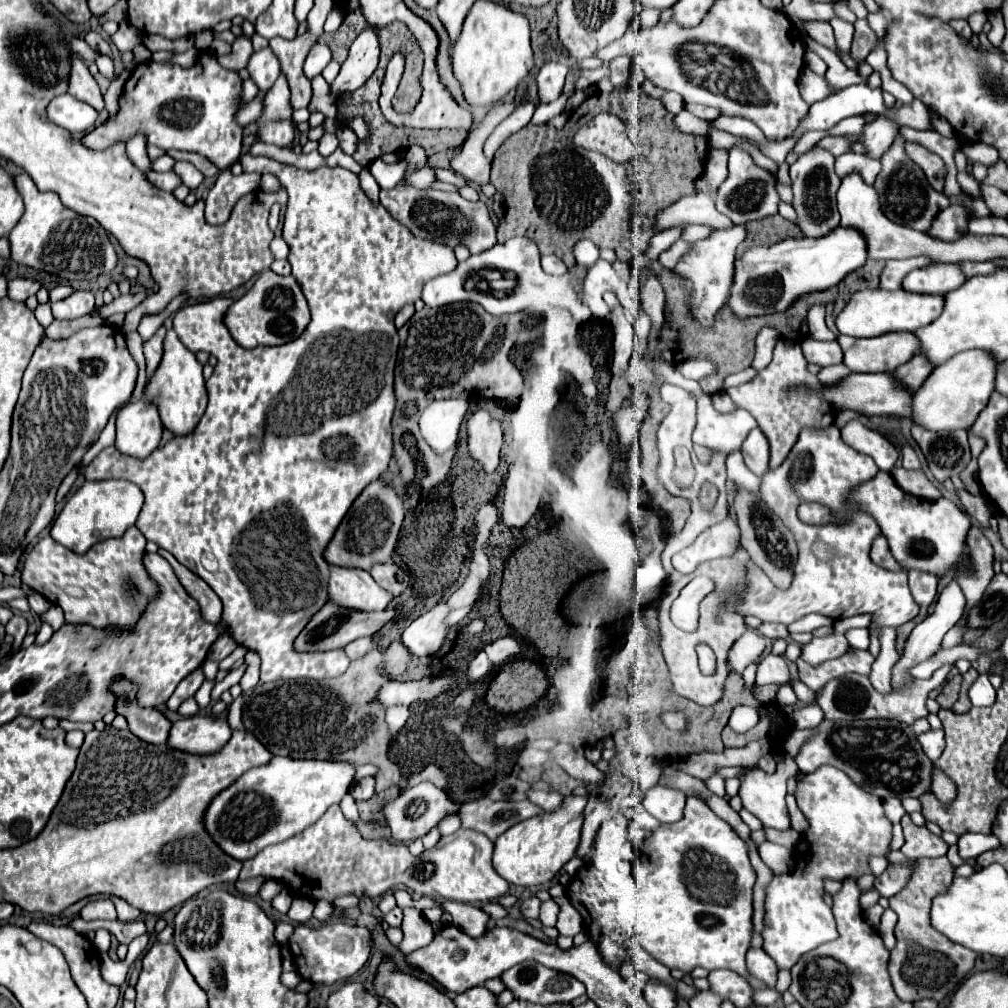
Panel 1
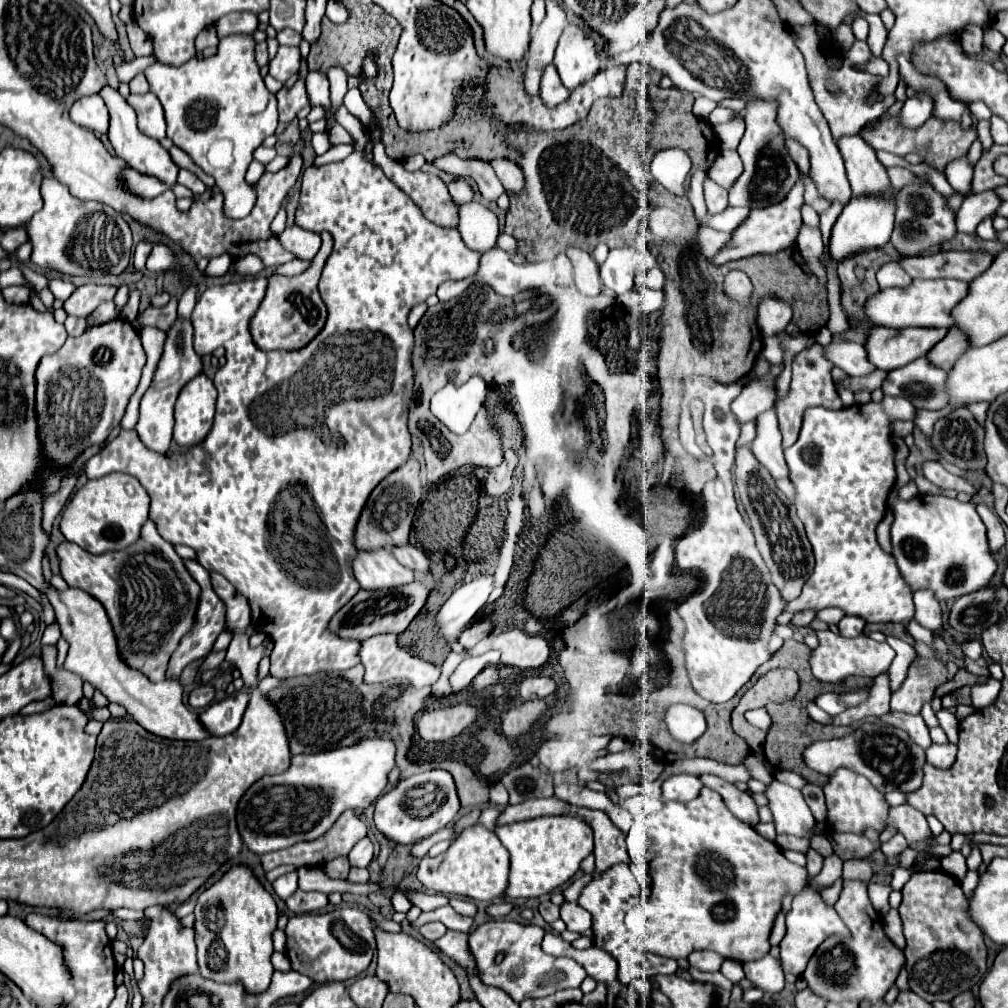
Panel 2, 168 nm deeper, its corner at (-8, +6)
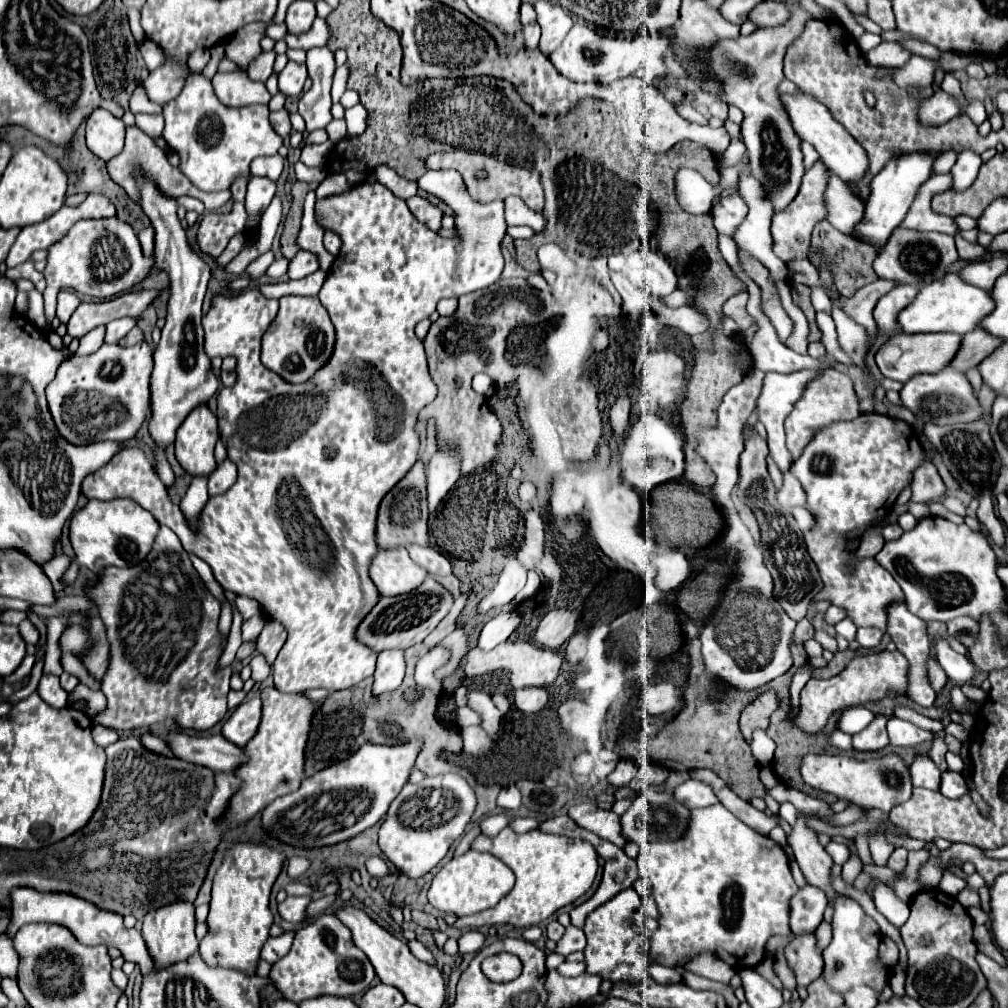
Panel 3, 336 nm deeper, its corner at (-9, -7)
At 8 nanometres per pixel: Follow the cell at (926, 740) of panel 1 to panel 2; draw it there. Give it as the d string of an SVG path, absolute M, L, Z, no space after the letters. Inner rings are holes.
M931 744L931 748L925 752L927 762L937 768L951 768L957 756L957 746L953 744Z

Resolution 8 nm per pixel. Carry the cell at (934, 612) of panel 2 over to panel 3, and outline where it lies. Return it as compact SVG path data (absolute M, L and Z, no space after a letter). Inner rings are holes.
M938 635L934 637L934 651L936 651L938 663L944 667L944 671L948 673L948 677L950 677L952 683L964 685L964 683L968 683L968 681L972 679L972 675L974 675L972 663L970 663L964 655L956 653L956 651L954 651L942 637L938 637Z

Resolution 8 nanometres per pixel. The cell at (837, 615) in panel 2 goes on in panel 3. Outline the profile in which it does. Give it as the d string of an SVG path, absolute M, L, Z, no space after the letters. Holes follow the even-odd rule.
M842 619L840 623L836 623L836 633L842 635L844 639L852 641L856 637L856 627L854 627L854 623L850 619Z

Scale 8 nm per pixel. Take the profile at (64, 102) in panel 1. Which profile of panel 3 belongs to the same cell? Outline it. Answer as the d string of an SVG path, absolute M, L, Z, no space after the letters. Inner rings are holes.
M96 109L86 121L86 145L104 161L116 157L124 147L124 123L106 109Z

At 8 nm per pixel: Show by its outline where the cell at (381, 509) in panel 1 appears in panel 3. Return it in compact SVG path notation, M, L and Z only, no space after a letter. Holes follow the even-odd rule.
M418 461L406 477L384 495L378 521L376 521L376 545L378 549L394 549L408 545L428 545L428 505L426 505L426 475L424 465Z

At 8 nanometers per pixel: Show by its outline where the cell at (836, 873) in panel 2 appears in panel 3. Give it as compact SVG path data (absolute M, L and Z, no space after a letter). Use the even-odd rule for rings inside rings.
M814 885L802 887L790 901L792 933L800 935L812 929L816 931L816 927L822 921L826 903L828 903L828 897L826 893L822 893L822 889L816 889Z

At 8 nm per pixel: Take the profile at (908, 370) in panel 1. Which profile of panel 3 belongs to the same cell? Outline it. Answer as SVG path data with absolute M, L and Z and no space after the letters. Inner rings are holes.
M974 329L962 337L960 349L958 349L956 357L952 359L950 367L958 369L960 373L966 373L970 367L978 365L984 357L988 357L1000 343L1002 341L992 337L990 333L986 333L982 329Z

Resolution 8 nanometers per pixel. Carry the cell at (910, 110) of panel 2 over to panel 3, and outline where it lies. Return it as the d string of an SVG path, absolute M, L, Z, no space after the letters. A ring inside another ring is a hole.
M938 89L932 97L922 99L918 103L918 121L922 121L922 125L944 125L946 121L958 115L960 107L956 99L944 93L942 89Z

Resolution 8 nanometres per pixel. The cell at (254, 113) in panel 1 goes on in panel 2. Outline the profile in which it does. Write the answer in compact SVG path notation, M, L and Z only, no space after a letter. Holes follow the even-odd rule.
M303 60L301 62L301 70L299 70L299 74L301 74L301 80L295 84L295 86L291 86L291 88L281 88L275 96L277 96L277 102L279 102L279 120L283 122L283 124L289 124L291 120L295 120L295 116L297 116L297 112L303 108L303 106L307 106L309 104L309 100L307 100L307 96L305 96L305 76L307 76L307 62Z

